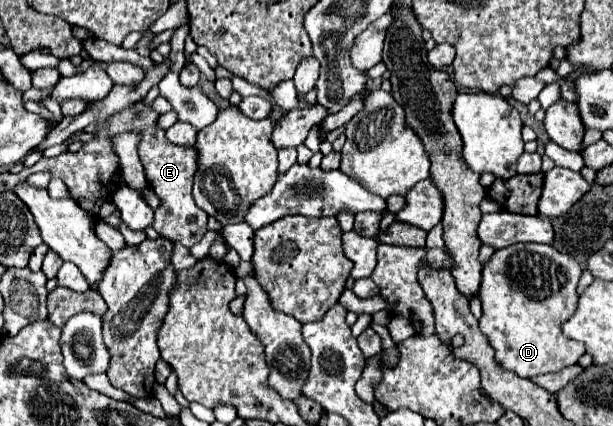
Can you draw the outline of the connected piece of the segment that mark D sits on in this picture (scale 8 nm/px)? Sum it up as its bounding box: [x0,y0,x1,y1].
[479,244,585,378]

